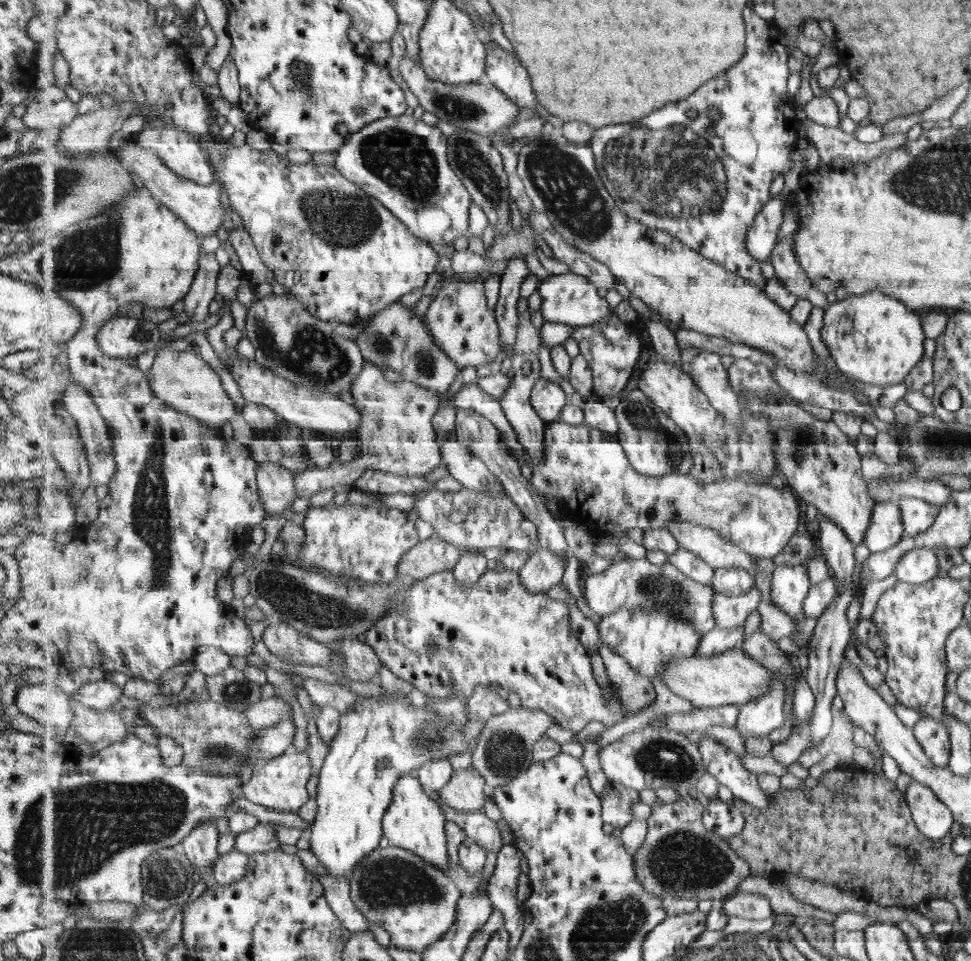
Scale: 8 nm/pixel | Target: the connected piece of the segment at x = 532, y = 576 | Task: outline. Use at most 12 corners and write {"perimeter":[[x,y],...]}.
{"perimeter":[[541,549],[520,569],[523,584],[546,594],[564,579],[568,558]]}

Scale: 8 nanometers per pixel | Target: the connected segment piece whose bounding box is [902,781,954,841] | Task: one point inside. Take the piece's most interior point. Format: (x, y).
(932, 818)

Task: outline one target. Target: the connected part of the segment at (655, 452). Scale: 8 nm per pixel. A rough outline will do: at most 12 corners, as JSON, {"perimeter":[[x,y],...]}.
{"perimeter":[[641,389],[621,397],[617,440],[637,472],[687,474],[690,436]]}

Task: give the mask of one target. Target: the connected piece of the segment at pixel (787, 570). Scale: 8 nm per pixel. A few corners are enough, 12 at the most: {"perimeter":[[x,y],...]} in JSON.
{"perimeter":[[807,565],[774,570],[772,600],[793,620],[806,617]]}

